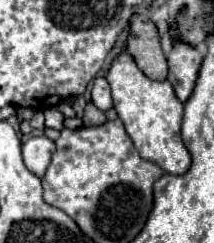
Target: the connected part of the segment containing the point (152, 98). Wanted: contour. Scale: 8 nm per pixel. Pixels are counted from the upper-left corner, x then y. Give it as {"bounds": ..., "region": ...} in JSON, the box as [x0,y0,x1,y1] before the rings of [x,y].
{"bounds":[106,49,190,175],"region":[[[122,49],[114,57],[114,61],[106,73],[106,79],[112,87],[114,109],[116,109],[118,117],[122,119],[126,133],[130,135],[130,139],[132,139],[134,147],[138,149],[138,153],[142,155],[142,159],[160,163],[160,167],[172,175],[180,175],[180,173],[188,171],[190,153],[186,151],[186,147],[180,139],[182,107],[184,105],[176,99],[172,85],[148,79],[138,69],[138,65],[134,63],[132,55],[126,49]]]}

